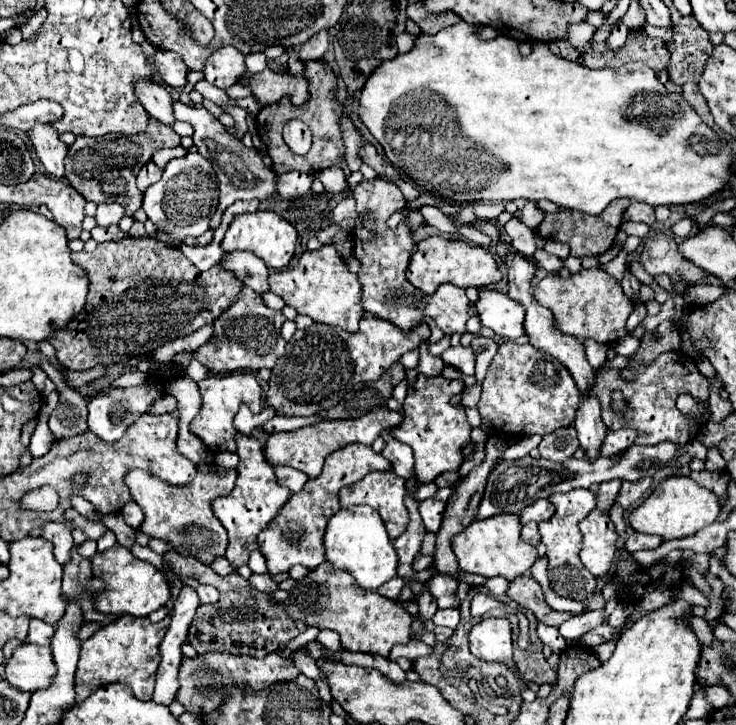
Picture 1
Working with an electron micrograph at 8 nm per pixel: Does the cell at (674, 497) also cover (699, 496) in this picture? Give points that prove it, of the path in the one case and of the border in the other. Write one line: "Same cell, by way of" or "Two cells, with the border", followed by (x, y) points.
Same cell, by way of (686, 499)

